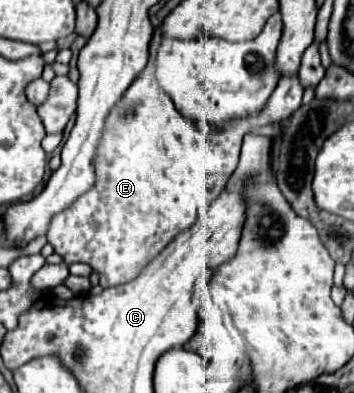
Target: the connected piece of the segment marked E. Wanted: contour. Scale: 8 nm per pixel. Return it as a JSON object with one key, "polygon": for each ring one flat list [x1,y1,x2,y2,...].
{"polygon":[[287,74,287,78,279,80,267,106,257,116,245,118,243,122,231,122,221,130,211,130,205,134,177,112,173,100,157,86,157,82,147,84,143,80,135,80,107,116,107,126,103,130,103,138,99,140,99,154,95,154,95,186,87,194,81,194,71,208,51,218,47,242,59,256,63,256,67,266,75,262,89,264,99,274,101,288,131,282,143,270,143,266,147,266,179,232,189,228,199,214,209,210,211,201,227,186,229,176,237,168,245,132,253,126,273,124,289,118,301,106,301,98,303,86,299,76]]}

